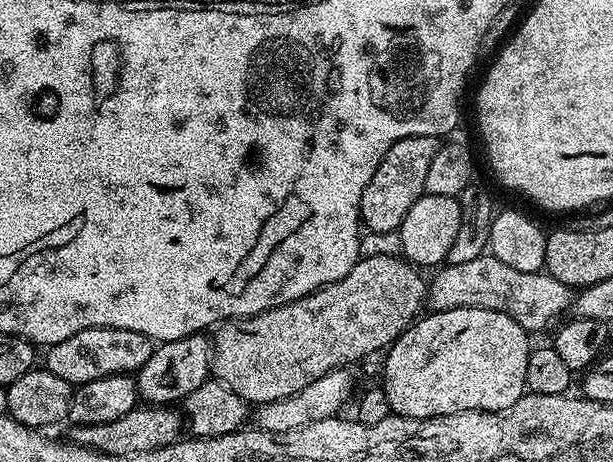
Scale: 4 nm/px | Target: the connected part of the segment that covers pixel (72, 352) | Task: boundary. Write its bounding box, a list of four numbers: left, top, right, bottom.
[42,328,154,386]

